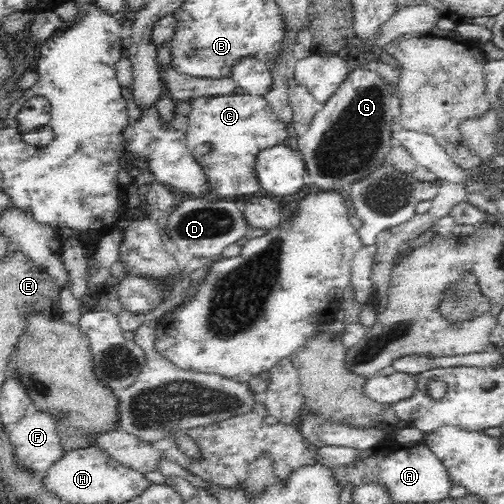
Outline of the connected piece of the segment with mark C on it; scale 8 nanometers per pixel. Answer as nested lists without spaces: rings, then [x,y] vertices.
[[[232,93],[228,96],[194,100],[194,112],[187,118],[185,139],[188,150],[204,168],[212,187],[212,199],[236,200],[258,192],[256,156],[265,148],[281,145],[288,138],[286,123],[273,112],[264,96]]]

